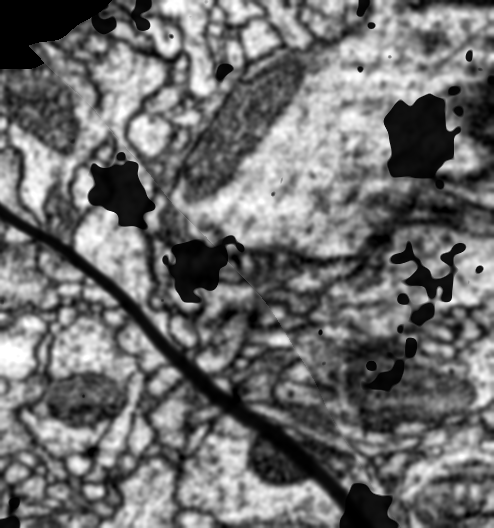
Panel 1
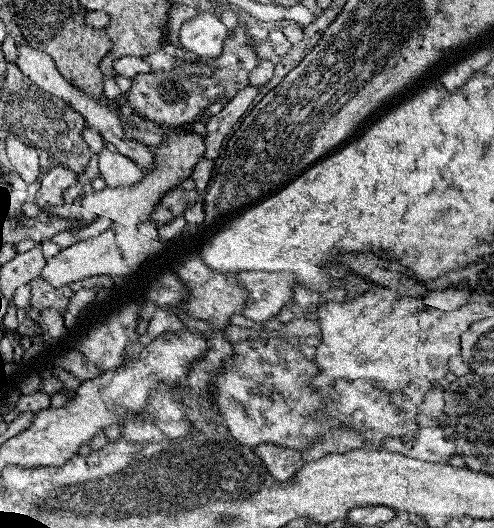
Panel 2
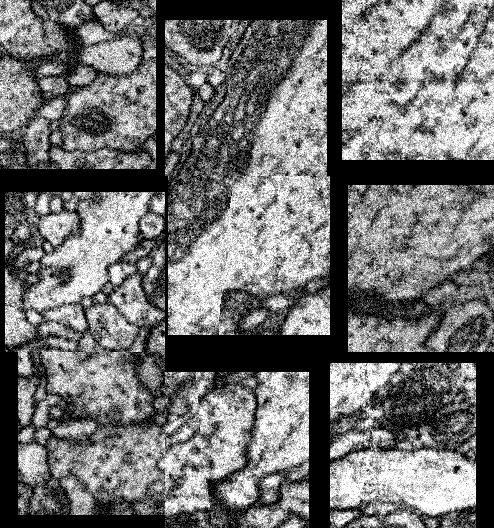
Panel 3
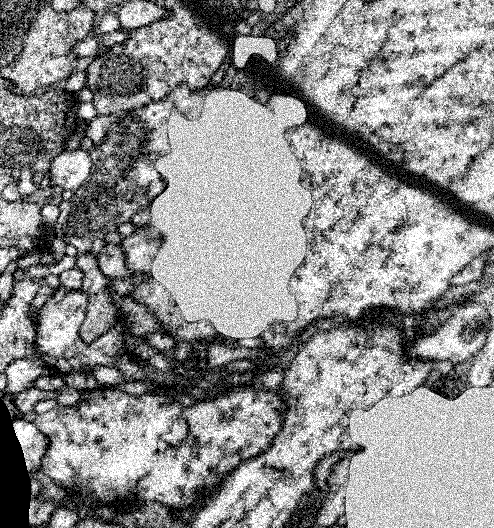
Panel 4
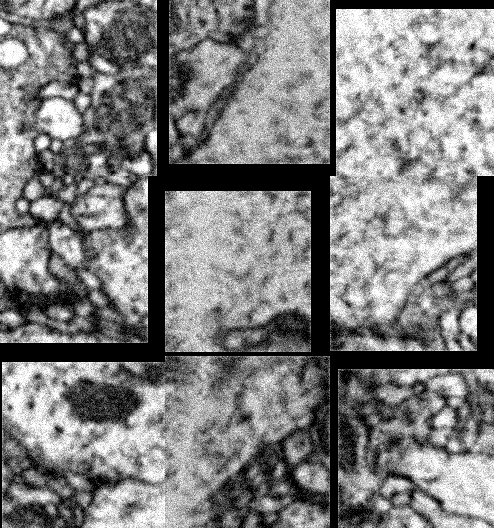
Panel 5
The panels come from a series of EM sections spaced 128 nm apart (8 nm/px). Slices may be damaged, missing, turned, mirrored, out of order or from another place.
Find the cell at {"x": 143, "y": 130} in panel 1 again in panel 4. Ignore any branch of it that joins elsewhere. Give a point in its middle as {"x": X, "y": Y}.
{"x": 135, "y": 15}

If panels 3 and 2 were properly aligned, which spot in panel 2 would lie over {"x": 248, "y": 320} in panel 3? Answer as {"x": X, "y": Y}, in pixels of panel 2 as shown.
{"x": 273, "y": 318}

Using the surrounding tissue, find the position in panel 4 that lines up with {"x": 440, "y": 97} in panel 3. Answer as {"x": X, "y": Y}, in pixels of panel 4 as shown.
{"x": 437, "y": 138}

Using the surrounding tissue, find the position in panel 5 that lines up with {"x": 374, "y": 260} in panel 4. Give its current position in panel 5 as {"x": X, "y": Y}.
{"x": 346, "y": 237}

